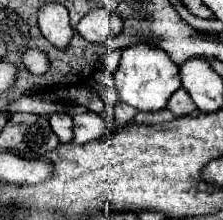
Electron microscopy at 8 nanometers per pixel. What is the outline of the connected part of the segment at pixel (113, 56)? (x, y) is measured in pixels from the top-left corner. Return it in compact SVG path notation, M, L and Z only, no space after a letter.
M109 52L99 60L99 68L105 72L115 72L119 66L119 54L121 52Z

